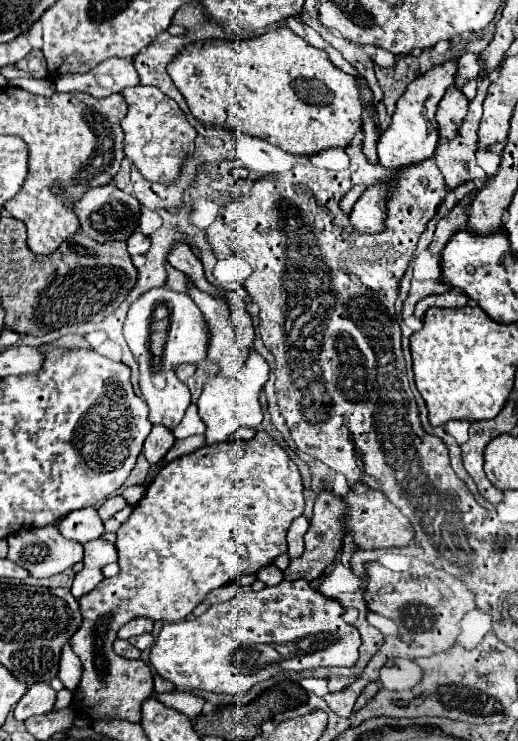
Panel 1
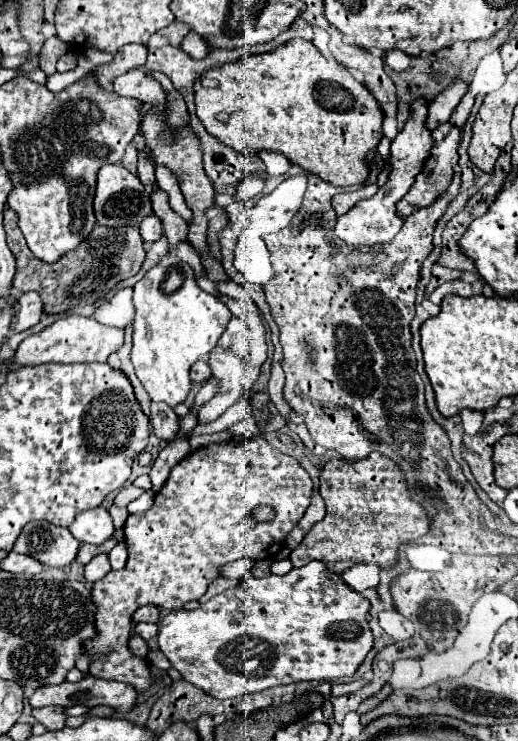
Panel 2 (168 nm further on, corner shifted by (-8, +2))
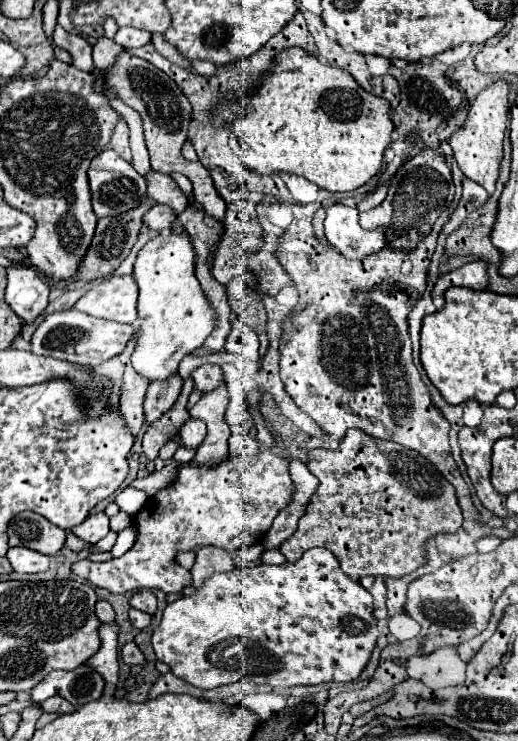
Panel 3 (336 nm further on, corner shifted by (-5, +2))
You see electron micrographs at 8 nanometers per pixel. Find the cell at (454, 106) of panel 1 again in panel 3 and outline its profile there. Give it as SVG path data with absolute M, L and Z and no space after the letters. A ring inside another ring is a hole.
M423 148L417 156L405 162L389 180L387 198L377 208L361 212L361 226L369 230L375 230L375 226L385 226L385 244L393 250L415 248L419 242L425 240L441 212L451 206L453 194L455 188L445 156L435 150Z

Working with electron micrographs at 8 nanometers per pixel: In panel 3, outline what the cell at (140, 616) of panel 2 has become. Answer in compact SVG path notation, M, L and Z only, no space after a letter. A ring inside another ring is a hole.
M149 590L135 592L135 594L131 596L129 604L131 604L133 608L145 610L147 614L155 614L155 610L157 610L157 598L155 598L155 594L153 594L153 592L149 592Z

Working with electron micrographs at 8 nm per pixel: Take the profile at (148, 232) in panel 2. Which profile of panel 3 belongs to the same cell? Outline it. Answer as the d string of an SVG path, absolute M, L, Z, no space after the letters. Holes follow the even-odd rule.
M155 204L147 214L145 214L145 224L157 232L167 230L173 226L173 222L177 220L177 214L171 206L167 204Z

